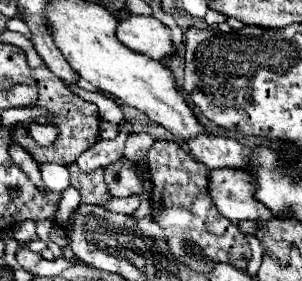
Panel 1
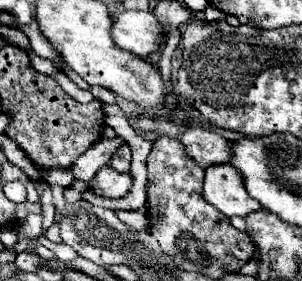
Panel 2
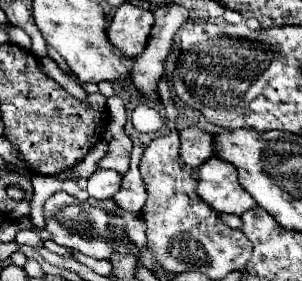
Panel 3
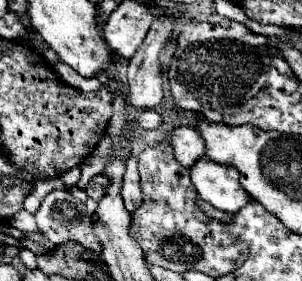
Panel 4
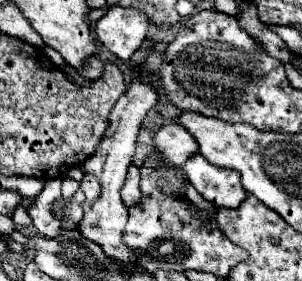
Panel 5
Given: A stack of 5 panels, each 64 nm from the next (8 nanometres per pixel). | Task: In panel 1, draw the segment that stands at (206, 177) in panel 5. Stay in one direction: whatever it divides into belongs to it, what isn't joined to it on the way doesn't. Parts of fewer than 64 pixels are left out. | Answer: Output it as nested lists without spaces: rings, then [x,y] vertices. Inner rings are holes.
[[[218,168],[208,174],[208,194],[222,216],[228,220],[256,220],[274,216],[252,196],[248,172],[238,168]]]

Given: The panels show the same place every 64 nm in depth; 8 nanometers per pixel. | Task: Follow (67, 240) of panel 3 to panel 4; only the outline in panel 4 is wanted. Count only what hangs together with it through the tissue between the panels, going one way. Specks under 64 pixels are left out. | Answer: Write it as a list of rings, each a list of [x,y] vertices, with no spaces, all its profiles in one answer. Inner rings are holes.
[[[52,190],[40,204],[34,214],[38,230],[52,242],[64,244],[68,240],[80,242],[84,248],[92,248],[94,252],[102,252],[100,240],[96,240],[90,230],[90,220],[94,216],[86,214],[84,202],[78,202],[66,190]]]

